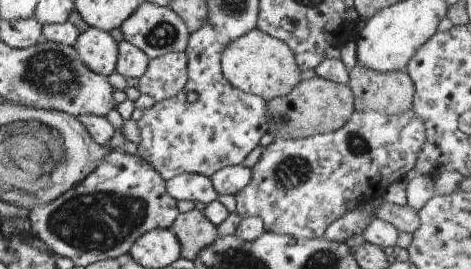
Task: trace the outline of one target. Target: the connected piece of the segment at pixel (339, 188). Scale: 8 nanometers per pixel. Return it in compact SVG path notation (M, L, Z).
M414 110L404 112L398 115L384 115L377 111L355 111L351 118L340 129L331 132L325 132L323 134L313 135L311 137L303 137L298 139L284 139L281 137L275 137L273 141L267 145L259 160L252 167L252 177L249 184L243 188L242 191L236 192L236 213L242 218L259 217L264 222L264 227L267 231L271 231L280 235L291 235L297 239L316 239L324 236L327 227L335 222L338 218L341 218L348 210L350 200L365 200L369 196L374 196L381 191L385 192L385 186L390 186L391 183L405 178L407 172L414 168L416 160L426 139L426 128L424 122L414 113Z

